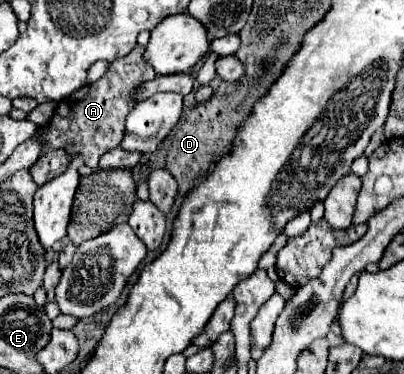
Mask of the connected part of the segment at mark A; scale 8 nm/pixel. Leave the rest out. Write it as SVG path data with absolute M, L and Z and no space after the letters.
M135 47L129 55L123 59L115 59L105 75L93 85L85 85L83 89L71 93L65 97L57 109L53 119L47 123L47 127L41 131L39 137L45 139L45 147L51 149L67 149L67 153L81 153L85 159L85 165L89 165L93 171L97 169L97 161L103 153L115 149L125 131L125 117L129 109L135 105L131 91L143 83L155 77L155 71L149 63L143 61L143 47Z

